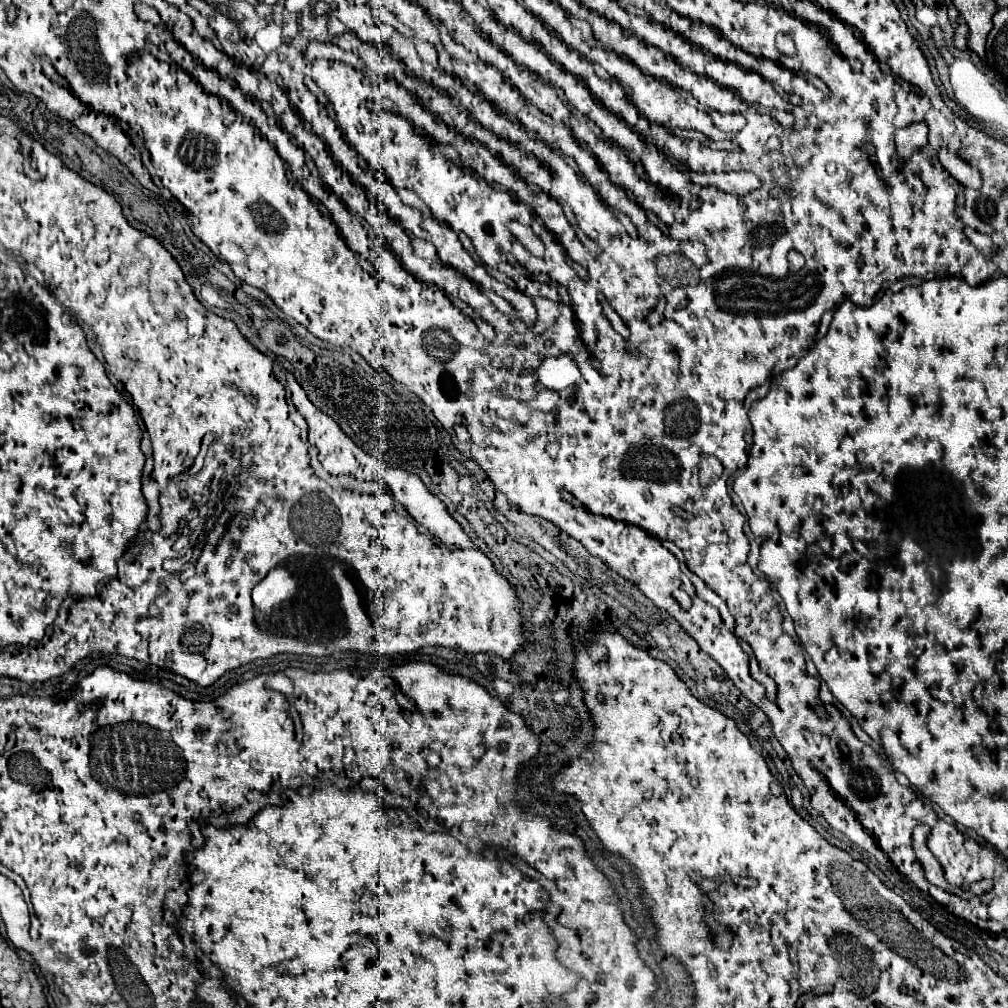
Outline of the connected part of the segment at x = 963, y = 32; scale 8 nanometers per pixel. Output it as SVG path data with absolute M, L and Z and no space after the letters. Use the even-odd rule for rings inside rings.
M960 18L958 20L958 28L954 32L954 46L960 50L966 50L966 38L968 38L968 26L966 22Z

